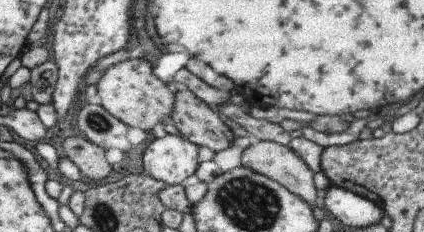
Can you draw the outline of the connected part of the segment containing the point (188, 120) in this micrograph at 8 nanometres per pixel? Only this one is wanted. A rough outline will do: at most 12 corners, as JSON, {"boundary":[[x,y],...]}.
{"boundary":[[189,89],[171,119],[181,135],[214,153],[233,146],[222,116]]}

